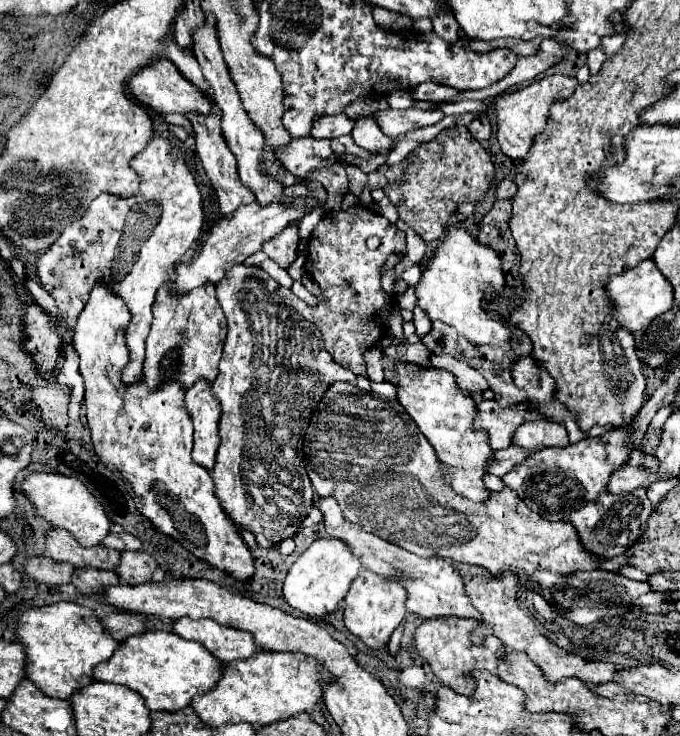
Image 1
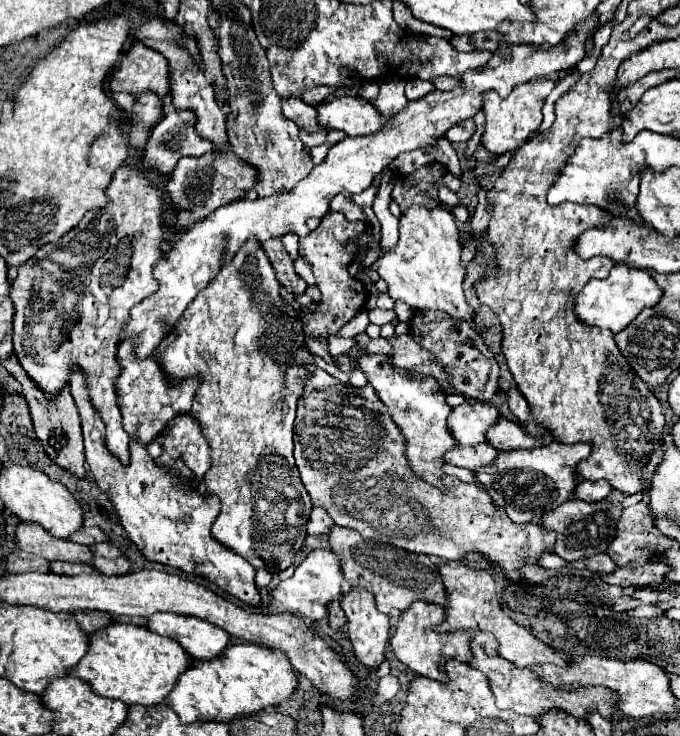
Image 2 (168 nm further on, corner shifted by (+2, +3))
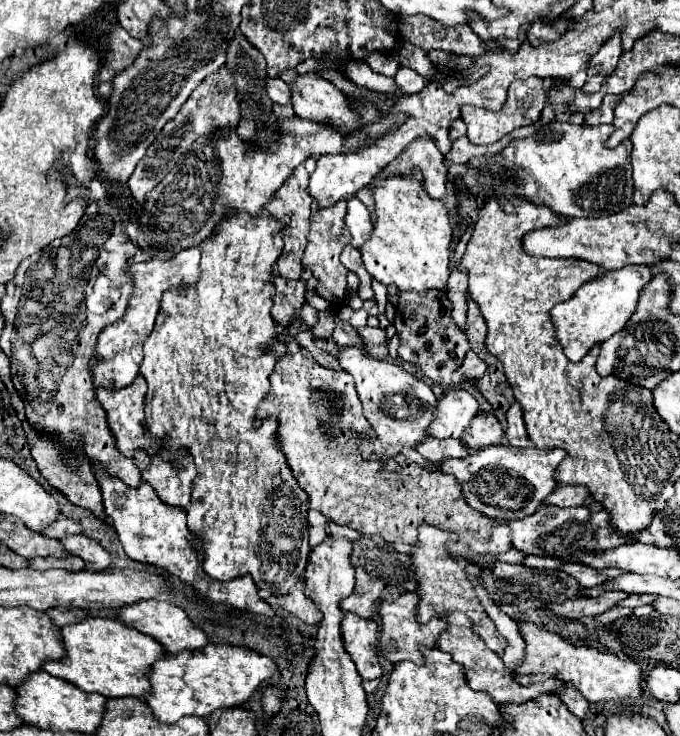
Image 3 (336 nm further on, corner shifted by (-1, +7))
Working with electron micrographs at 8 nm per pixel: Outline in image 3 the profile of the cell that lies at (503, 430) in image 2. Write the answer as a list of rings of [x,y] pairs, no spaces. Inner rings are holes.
[[[478,413],[478,417],[474,417],[474,421],[470,421],[470,425],[466,427],[466,433],[462,433],[460,441],[468,449],[480,449],[506,443],[506,437],[500,421],[492,413]]]

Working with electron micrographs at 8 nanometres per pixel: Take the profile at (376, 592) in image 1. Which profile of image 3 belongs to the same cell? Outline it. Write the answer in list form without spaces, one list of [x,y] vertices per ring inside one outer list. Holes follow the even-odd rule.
[[[354,613],[344,615],[342,621],[344,649],[346,653],[350,653],[350,659],[354,661],[362,681],[372,681],[382,675],[376,657],[376,635],[378,635],[378,623],[362,619]]]

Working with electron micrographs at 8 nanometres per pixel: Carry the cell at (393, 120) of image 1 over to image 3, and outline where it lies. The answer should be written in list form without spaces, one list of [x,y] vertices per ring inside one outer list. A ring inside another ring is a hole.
[[[314,73],[298,75],[290,85],[290,95],[294,113],[302,119],[334,125],[342,133],[358,127],[358,115],[350,109],[342,91]]]

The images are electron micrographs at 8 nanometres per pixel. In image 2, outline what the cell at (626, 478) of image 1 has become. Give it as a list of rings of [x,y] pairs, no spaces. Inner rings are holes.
[[[581,481],[575,489],[575,497],[583,501],[603,501],[611,493],[609,481]]]

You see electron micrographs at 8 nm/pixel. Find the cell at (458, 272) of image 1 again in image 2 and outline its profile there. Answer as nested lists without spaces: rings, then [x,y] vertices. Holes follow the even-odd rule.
[[[415,205],[407,209],[407,213],[403,213],[399,221],[399,243],[371,265],[371,269],[375,269],[387,281],[389,295],[393,299],[405,301],[413,309],[441,311],[451,319],[473,321],[475,313],[463,297],[463,241],[451,211],[445,205],[439,205],[433,211]]]

